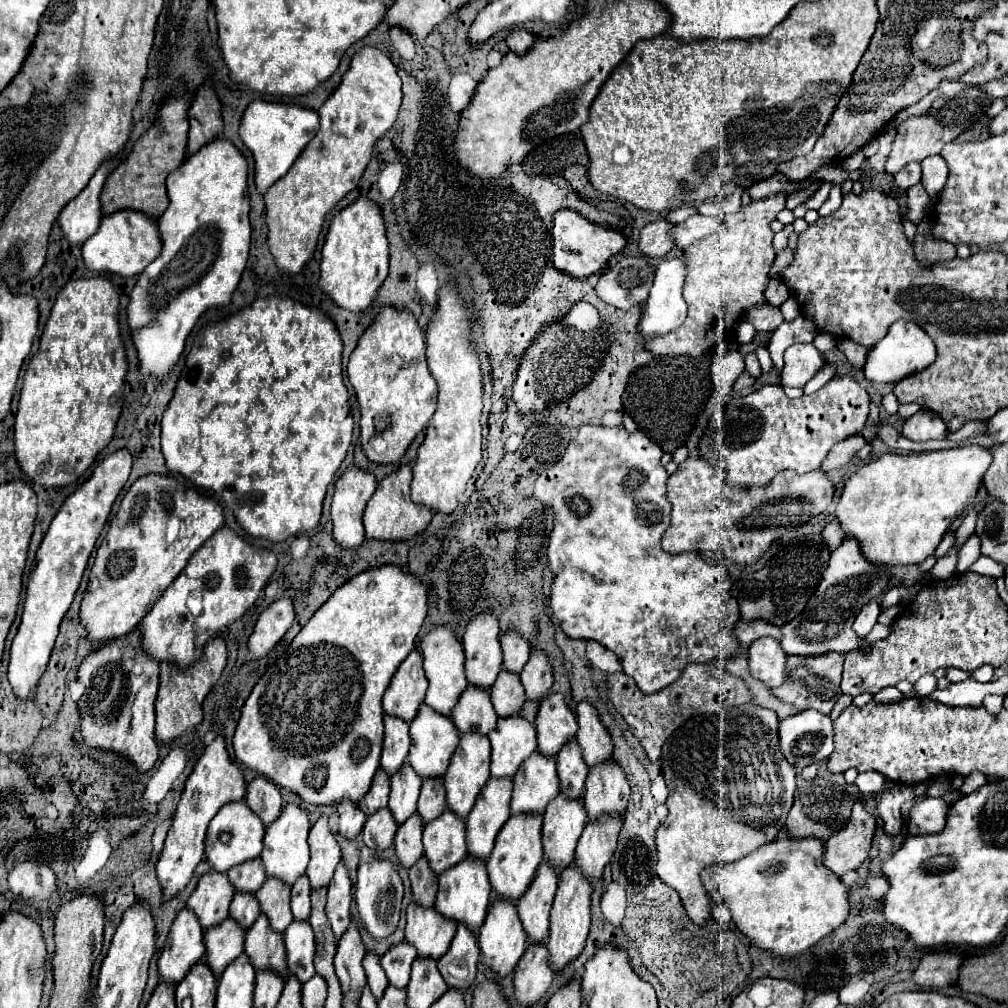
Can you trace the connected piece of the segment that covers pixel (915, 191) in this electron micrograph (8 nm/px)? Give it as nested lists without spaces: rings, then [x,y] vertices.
[[[921,183],[916,184],[907,191],[907,212],[905,217],[918,225],[924,217],[924,210],[930,197]]]

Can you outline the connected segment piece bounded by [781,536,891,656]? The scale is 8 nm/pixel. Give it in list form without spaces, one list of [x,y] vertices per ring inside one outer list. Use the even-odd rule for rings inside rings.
[[[847,536],[843,544],[831,552],[829,568],[823,574],[823,580],[817,588],[817,594],[807,602],[805,610],[785,624],[783,628],[783,640],[781,646],[787,654],[799,654],[799,656],[815,656],[815,654],[827,654],[829,650],[835,650],[839,654],[847,654],[855,650],[861,642],[861,636],[853,634],[853,618],[859,614],[859,610],[883,590],[889,588],[891,572],[881,570],[881,566],[869,562],[859,548],[859,542],[853,536]]]

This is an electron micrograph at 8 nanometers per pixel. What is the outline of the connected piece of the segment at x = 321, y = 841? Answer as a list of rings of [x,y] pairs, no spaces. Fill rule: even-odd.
[[[321,816],[309,832],[311,860],[307,866],[307,876],[311,880],[311,888],[329,886],[335,866],[341,860],[339,844],[335,840],[335,834],[329,830],[327,822],[329,822],[329,816]]]

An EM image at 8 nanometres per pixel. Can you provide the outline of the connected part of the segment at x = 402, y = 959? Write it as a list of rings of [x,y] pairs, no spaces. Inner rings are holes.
[[[407,940],[393,944],[383,956],[381,956],[381,966],[389,978],[389,982],[397,988],[405,988],[409,984],[411,976],[411,964],[417,958],[415,946],[411,946]]]

